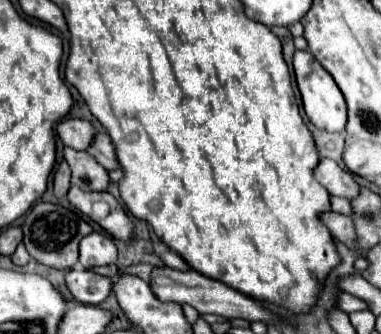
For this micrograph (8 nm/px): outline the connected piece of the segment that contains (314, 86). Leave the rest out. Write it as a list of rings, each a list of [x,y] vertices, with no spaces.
[[[298,50],[294,54],[294,72],[296,72],[296,82],[302,94],[304,110],[310,122],[326,132],[342,132],[346,128],[346,100],[342,96],[342,90],[334,82],[334,78],[322,68],[322,64],[306,50]]]

